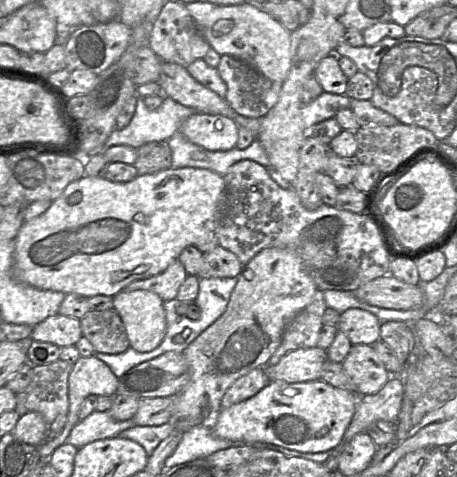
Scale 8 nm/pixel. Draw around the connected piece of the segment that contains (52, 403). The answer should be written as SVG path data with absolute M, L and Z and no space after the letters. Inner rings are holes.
M58 359L50 364L33 366L32 379L28 387L21 393L17 394L17 404L15 411L20 415L28 412L41 413L50 425L59 415L68 414L69 395L68 395L68 379L73 369L74 363L69 363Z

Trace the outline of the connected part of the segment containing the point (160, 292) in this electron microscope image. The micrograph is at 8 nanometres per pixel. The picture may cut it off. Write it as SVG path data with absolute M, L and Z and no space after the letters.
M176 259L158 275L137 280L128 284L122 291L147 290L157 294L163 301L176 299L178 290L188 273Z

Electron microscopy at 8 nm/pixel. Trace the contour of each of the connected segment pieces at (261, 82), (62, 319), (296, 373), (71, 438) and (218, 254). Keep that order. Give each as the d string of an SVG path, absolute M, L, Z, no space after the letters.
M222 55L217 71L227 85L225 100L237 114L261 118L278 102L283 83L269 80L233 56Z
M56 314L36 324L30 338L64 348L75 346L82 336L80 319Z
M316 346L293 350L277 364L267 364L263 368L271 381L307 382L321 379L322 367L327 360L326 350Z
M94 411L72 428L65 443L79 449L91 442L117 436L133 426L133 419L118 421L108 411Z
M217 245L211 251L203 253L203 263L197 277L199 279L238 277L243 267L234 253Z

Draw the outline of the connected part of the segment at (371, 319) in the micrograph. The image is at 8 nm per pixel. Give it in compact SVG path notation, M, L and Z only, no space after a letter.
M348 309L342 314L337 329L352 345L374 345L380 340L381 321L373 314L361 309Z

